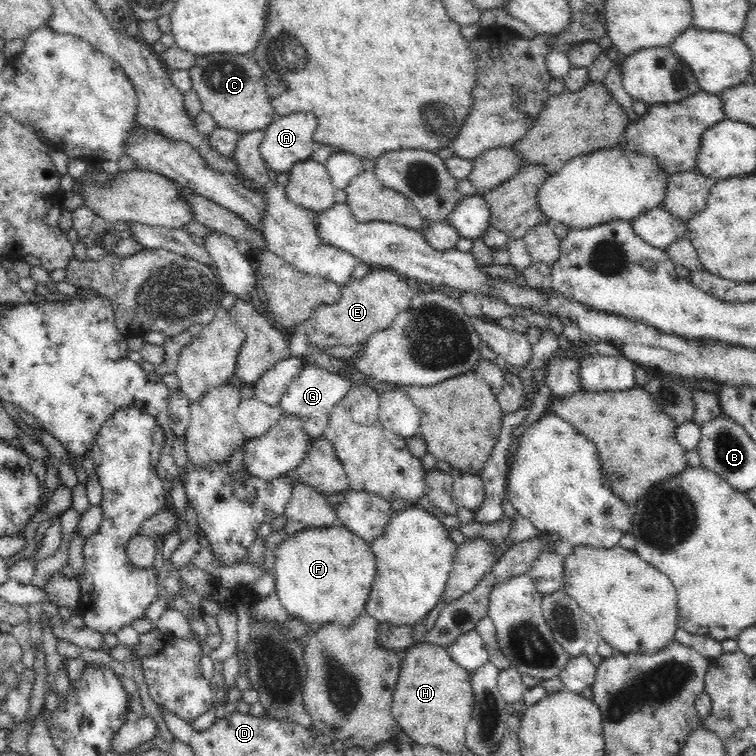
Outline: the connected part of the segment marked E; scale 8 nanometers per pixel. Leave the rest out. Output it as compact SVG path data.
M372 267L362 279L350 279L341 287L341 297L334 304L318 305L300 324L314 346L357 346L366 342L374 332L386 330L398 314L410 308L412 297L418 292L413 282L394 271Z

